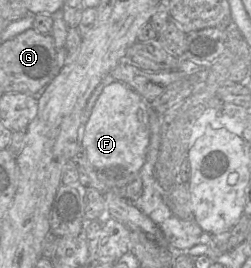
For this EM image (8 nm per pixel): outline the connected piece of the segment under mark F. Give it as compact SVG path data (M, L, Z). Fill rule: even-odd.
M119 81L104 87L86 123L81 145L97 170L121 169L138 174L146 160L150 142L149 103Z

